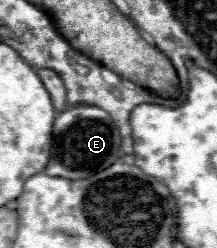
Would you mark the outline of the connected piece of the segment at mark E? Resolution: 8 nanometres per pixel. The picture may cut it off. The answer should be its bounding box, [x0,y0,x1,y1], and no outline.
[44,105,120,179]

